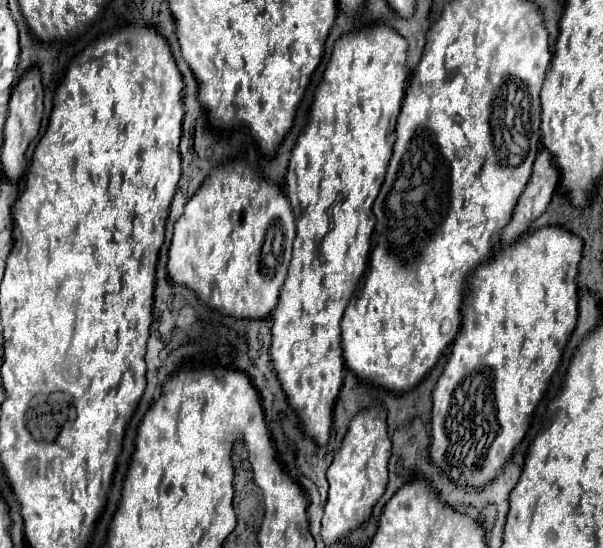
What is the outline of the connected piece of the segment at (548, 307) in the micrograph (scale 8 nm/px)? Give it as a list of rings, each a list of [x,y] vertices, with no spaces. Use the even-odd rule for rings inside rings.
[[[543,227],[501,249],[493,261],[483,263],[475,271],[475,285],[463,305],[461,331],[453,343],[443,375],[433,389],[429,459],[457,485],[479,491],[491,483],[525,437],[533,411],[557,371],[563,349],[577,325],[575,279],[581,249],[581,239],[571,231],[563,227]]]

